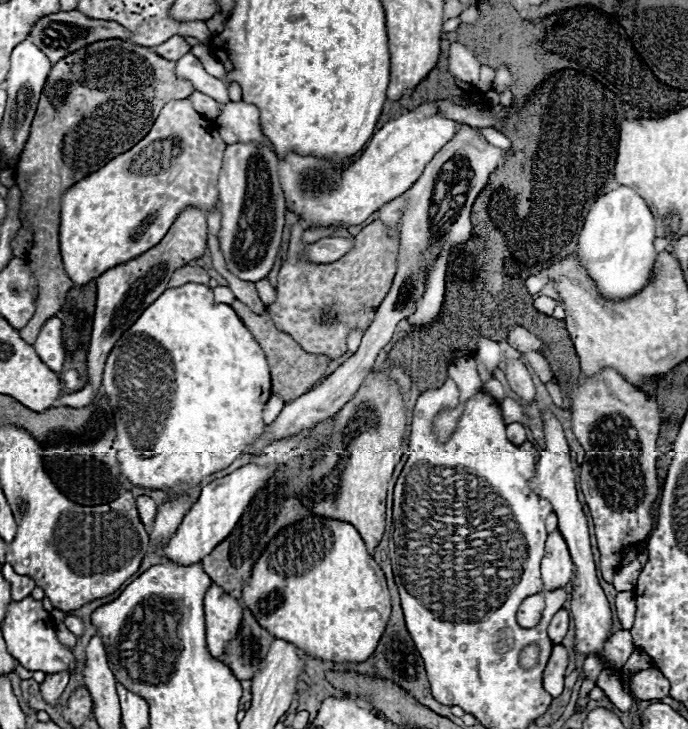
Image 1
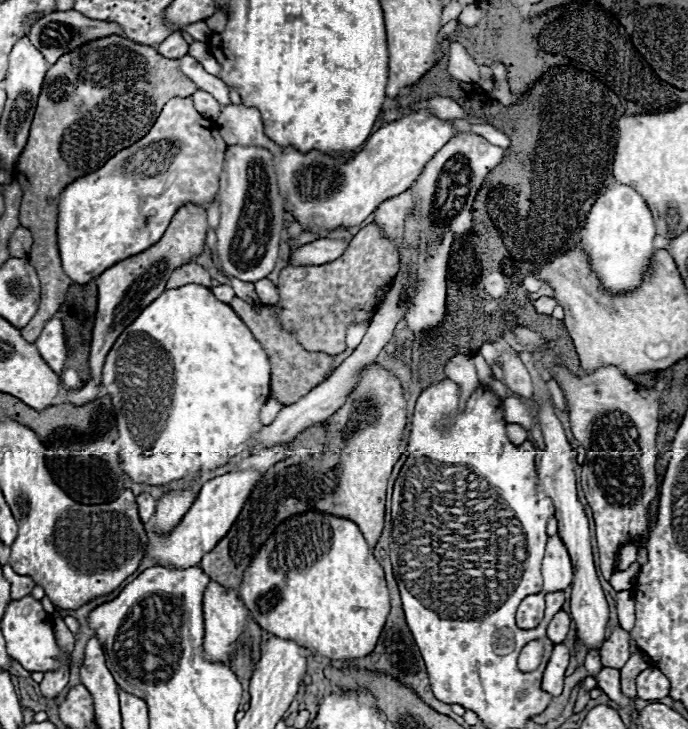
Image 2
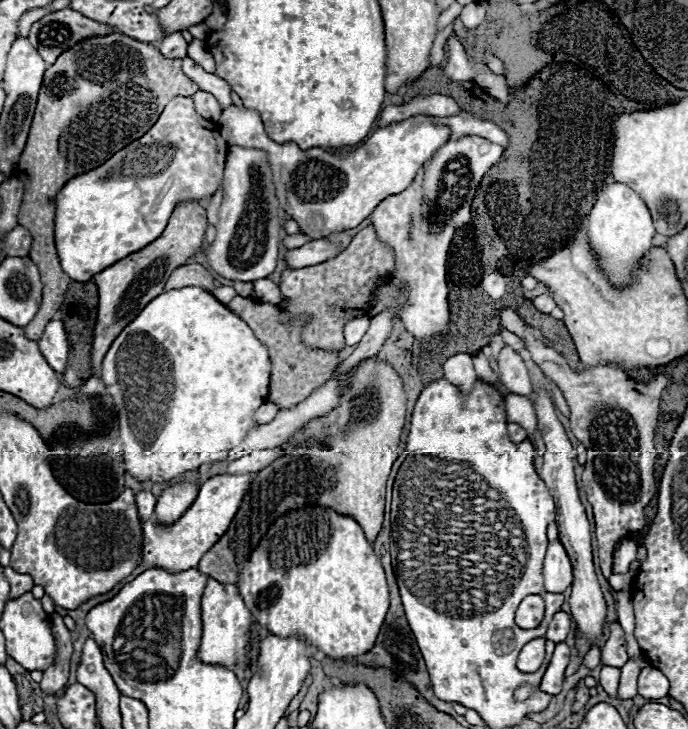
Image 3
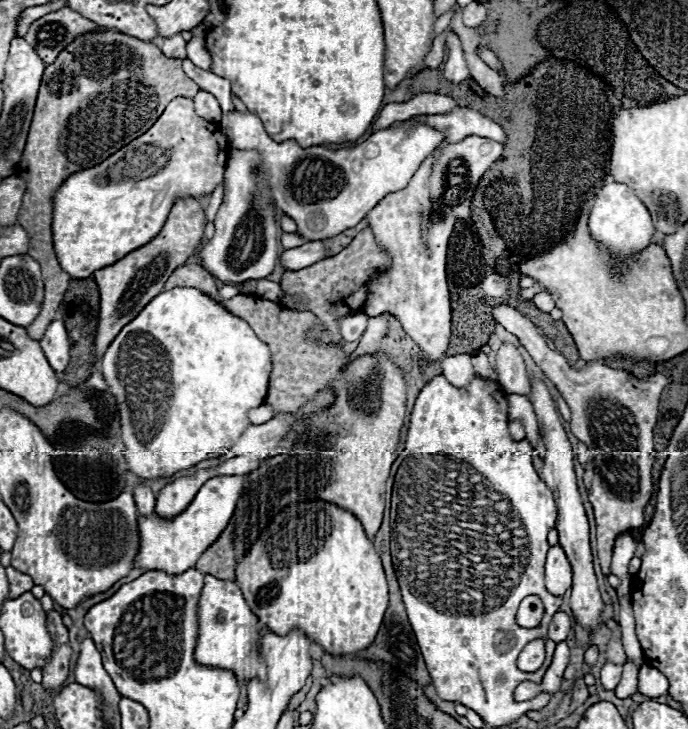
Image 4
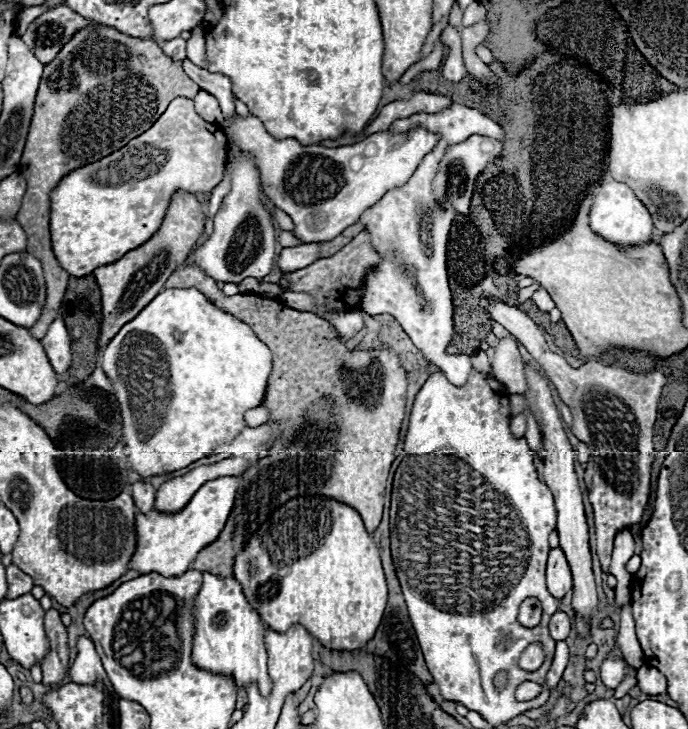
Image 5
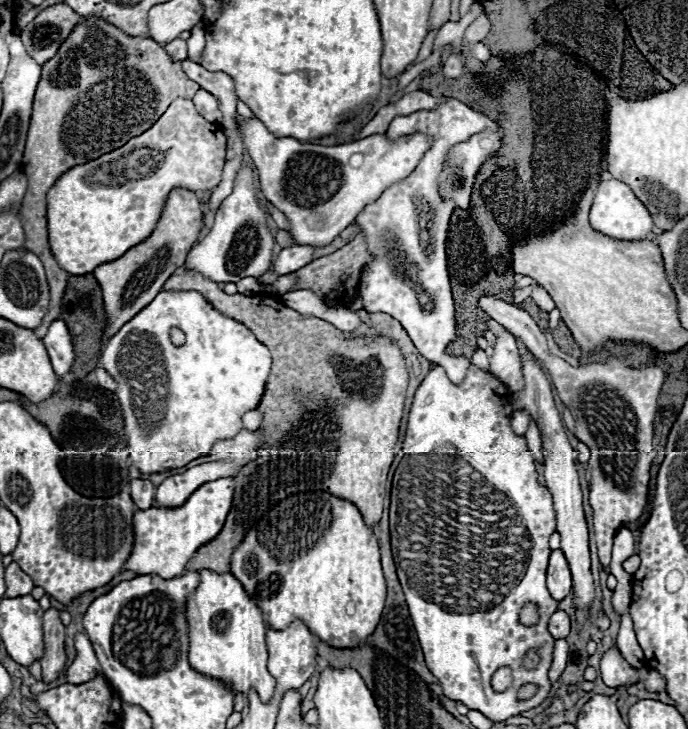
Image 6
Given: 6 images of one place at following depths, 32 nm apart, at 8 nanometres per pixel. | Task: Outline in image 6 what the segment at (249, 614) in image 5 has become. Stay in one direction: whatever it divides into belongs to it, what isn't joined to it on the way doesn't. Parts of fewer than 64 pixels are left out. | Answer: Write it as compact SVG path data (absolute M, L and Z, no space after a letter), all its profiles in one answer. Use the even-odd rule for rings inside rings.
M200 570L198 574L200 584L186 596L190 666L208 678L224 682L234 694L242 692L248 696L254 688L260 700L270 700L276 690L276 678L266 668L268 628L264 614L232 574L216 574L212 570Z

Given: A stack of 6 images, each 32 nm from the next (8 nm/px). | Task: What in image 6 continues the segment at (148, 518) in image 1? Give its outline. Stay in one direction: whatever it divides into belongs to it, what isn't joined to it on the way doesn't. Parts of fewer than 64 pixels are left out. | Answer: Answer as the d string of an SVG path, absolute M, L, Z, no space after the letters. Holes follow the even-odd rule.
M142 478L130 480L130 496L132 496L136 508L146 510L148 506L152 506L152 500L154 500L154 484L150 480L142 480Z

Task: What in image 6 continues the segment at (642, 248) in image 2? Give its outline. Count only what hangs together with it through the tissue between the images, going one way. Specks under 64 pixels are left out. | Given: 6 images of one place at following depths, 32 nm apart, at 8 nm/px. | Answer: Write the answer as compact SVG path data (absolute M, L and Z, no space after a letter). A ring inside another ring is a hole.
M610 178L600 182L596 190L596 198L590 210L590 224L594 230L600 230L602 234L608 234L612 238L620 240L636 240L636 238L648 238L652 232L652 216L648 214L646 206L634 196L634 192L620 180Z

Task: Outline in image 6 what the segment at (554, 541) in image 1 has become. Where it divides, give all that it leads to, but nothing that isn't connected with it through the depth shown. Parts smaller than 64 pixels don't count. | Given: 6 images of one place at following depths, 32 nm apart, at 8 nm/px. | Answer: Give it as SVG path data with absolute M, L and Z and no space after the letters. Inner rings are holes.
M552 550L550 566L548 566L548 590L554 600L562 600L572 592L572 576L568 562L562 550Z

